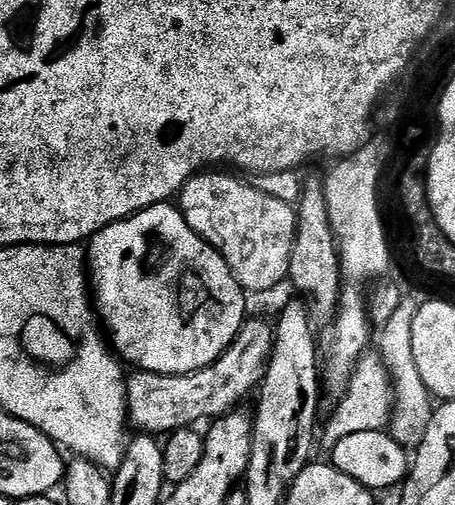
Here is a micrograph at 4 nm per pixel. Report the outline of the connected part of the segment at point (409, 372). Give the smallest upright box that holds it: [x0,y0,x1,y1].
[378,296,434,448]

